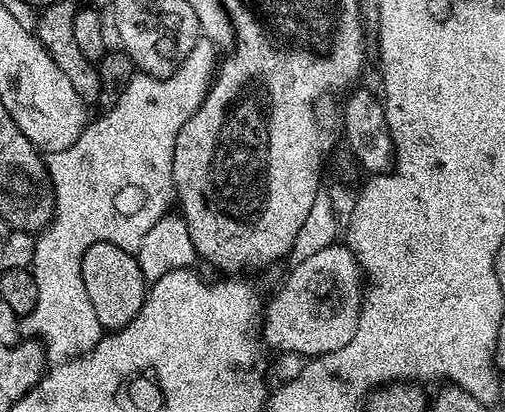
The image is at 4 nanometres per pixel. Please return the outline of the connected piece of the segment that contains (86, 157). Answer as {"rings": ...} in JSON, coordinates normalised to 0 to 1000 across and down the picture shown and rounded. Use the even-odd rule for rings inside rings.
{"rings":[[[392,92],[386,112],[378,121],[378,131],[370,131],[370,141],[352,160],[337,184],[291,184],[285,180],[265,180],[255,204],[230,235],[224,262],[214,265],[192,294],[170,299],[168,323],[149,345],[149,354],[133,354],[133,364],[103,371],[95,381],[93,405],[97,413],[97,444],[105,461],[105,502],[109,507],[105,529],[97,539],[95,553],[87,556],[71,575],[65,597],[65,638],[61,658],[69,675],[69,694],[77,694],[77,733],[69,743],[69,752],[61,752],[61,762],[42,769],[42,801],[51,818],[71,820],[89,840],[89,871],[99,886],[111,888],[129,883],[137,874],[145,874],[150,864],[162,864],[166,854],[178,854],[194,830],[198,830],[204,799],[196,786],[194,772],[188,767],[188,750],[180,738],[180,728],[172,718],[170,697],[160,672],[158,641],[166,621],[166,612],[184,590],[226,590],[228,597],[242,600],[244,607],[263,612],[283,587],[291,558],[299,558],[299,549],[307,549],[307,539],[315,539],[315,529],[323,529],[337,512],[335,505],[347,495],[347,459],[343,451],[343,376],[347,374],[347,335],[354,325],[354,316],[362,316],[362,296],[370,296],[370,286],[378,286],[378,277],[386,277],[386,267],[394,267],[394,257],[402,248],[402,238],[414,223],[414,209],[422,199],[426,167],[434,155],[432,119],[424,104],[408,92]]]}

